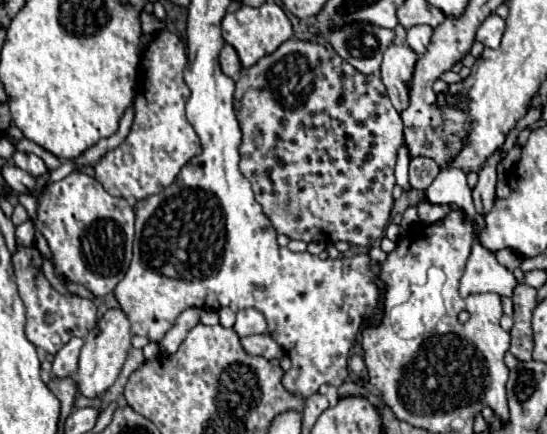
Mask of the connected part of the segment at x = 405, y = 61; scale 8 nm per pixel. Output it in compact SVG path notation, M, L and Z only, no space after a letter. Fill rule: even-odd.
M391 44L383 52L381 80L397 112L403 112L409 104L409 82L413 78L415 62L417 62L417 54L405 44L401 46Z

